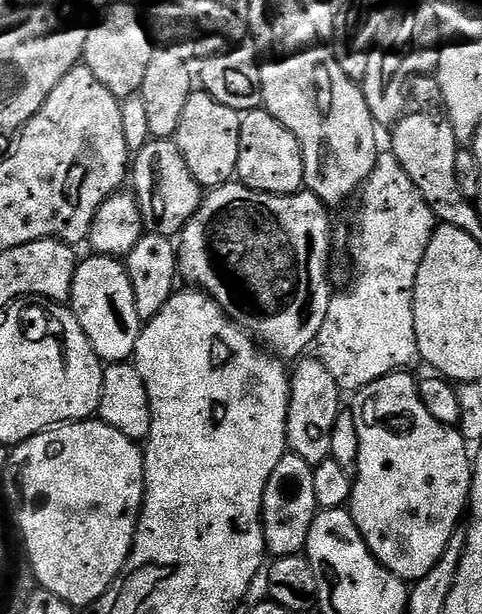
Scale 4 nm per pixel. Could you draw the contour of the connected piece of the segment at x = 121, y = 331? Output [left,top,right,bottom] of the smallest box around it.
[70,255,142,364]

